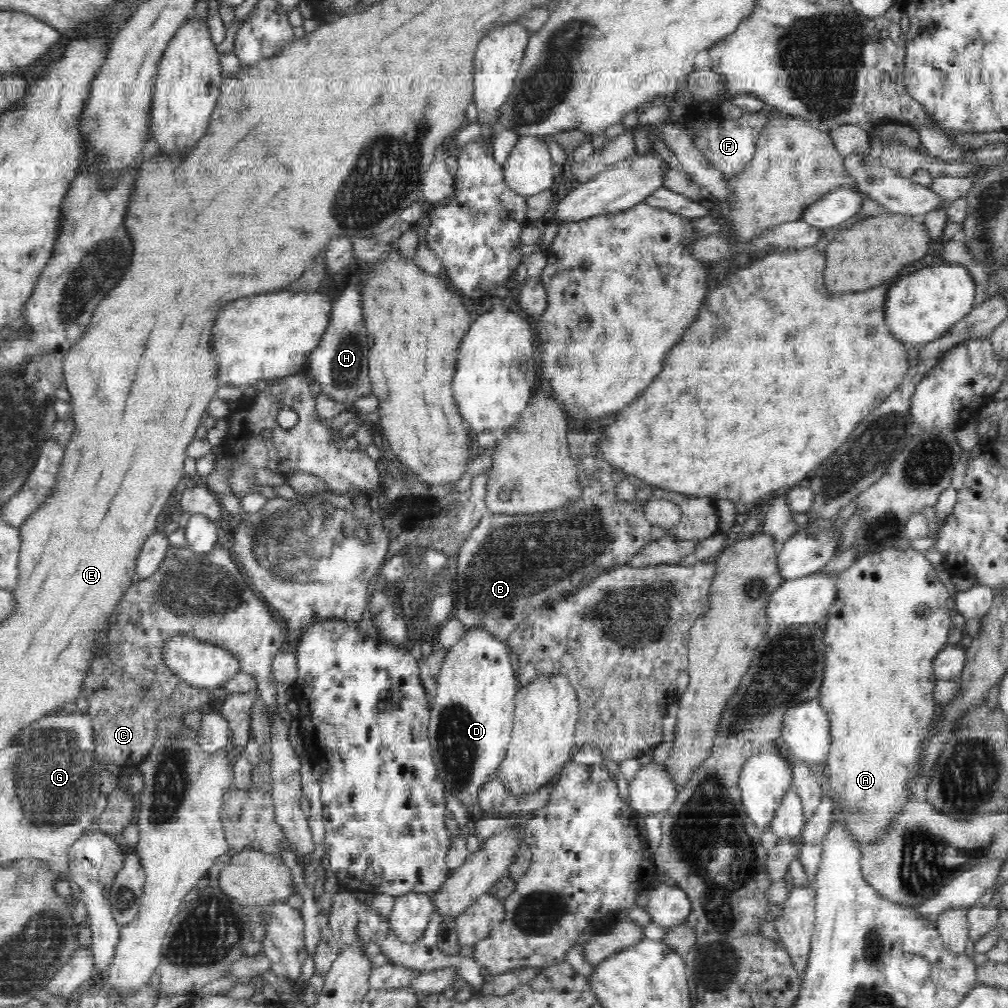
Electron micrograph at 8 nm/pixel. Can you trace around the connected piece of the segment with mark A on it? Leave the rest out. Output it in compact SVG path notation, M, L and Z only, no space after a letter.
M899 547L887 548L882 552L876 552L867 556L860 557L843 572L839 572L834 577L834 602L826 614L826 627L821 631L819 654L824 658L824 670L822 684L818 692L821 708L826 712L828 718L829 746L825 760L830 769L830 778L835 788L835 798L841 802L849 802L851 806L859 806L861 815L854 817L848 811L835 810L842 813L848 819L849 826L852 826L853 834L857 835L860 844L868 838L874 838L882 826L886 826L887 819L890 818L898 806L902 806L910 797L906 793L906 778L910 778L910 772L915 766L915 759L918 758L918 744L927 731L930 730L939 708L933 702L932 690L937 680L932 668L932 662L936 654L947 644L948 629L952 626L950 613L948 611L948 598L950 594L942 583L942 576L938 576L935 568L926 560L920 550L914 548L901 549Z

